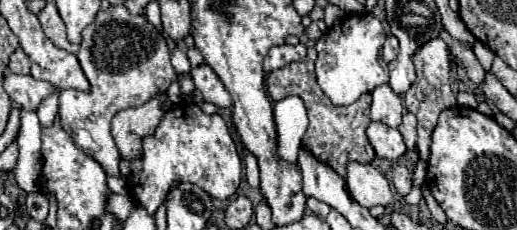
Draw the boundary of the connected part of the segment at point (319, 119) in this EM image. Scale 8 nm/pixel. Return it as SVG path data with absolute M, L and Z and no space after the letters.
M312 41L308 43L308 55L302 61L290 63L278 71L272 71L266 79L266 87L268 93L272 97L272 101L280 101L280 91L290 91L298 97L302 97L306 109L308 109L308 119L310 119L310 127L304 133L302 145L308 147L320 161L328 163L330 167L334 167L334 171L338 175L346 175L346 163L348 161L358 161L358 163L374 163L376 153L366 137L366 127L370 125L370 103L372 103L372 95L366 93L362 95L356 103L346 105L346 107L338 107L334 105L318 87L316 77L314 77L314 61L316 61L316 49L312 45Z

